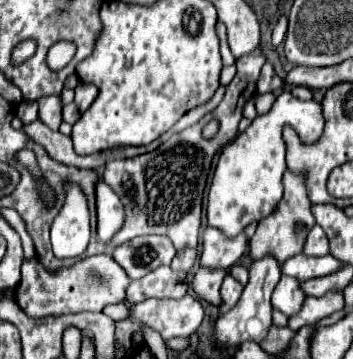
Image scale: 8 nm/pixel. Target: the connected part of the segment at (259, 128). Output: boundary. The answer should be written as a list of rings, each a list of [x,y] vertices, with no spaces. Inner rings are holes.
[[[283,91],[269,113],[255,117],[253,123],[221,151],[209,189],[207,221],[211,227],[227,231],[227,235],[237,235],[245,225],[263,219],[277,207],[283,195],[281,175],[285,173],[285,143],[281,131],[285,125],[295,127],[303,143],[317,141],[323,131],[321,105],[317,101],[301,101],[289,91]]]

